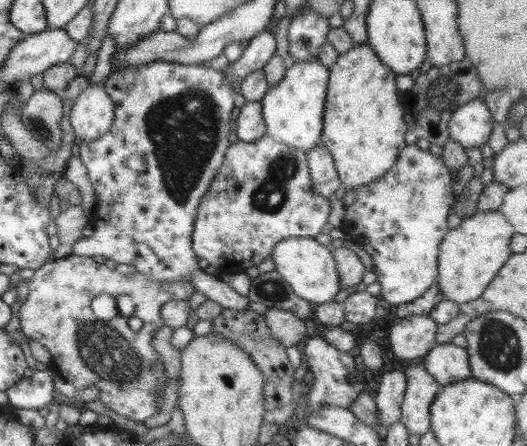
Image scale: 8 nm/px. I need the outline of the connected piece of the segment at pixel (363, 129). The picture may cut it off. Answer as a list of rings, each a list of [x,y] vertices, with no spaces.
[[[355,43],[352,49],[340,53],[338,55],[337,61],[329,68],[329,80],[328,80],[328,89],[326,96],[326,103],[324,106],[324,116],[323,116],[323,132],[321,135],[321,145],[326,147],[330,151],[331,156],[333,157],[338,177],[342,185],[346,186],[350,190],[356,189],[364,184],[375,181],[378,178],[387,174],[390,169],[395,166],[397,158],[399,157],[399,152],[406,147],[405,137],[408,129],[408,124],[404,119],[404,108],[401,106],[402,94],[398,93],[398,88],[396,87],[397,74],[384,65],[380,58],[376,56],[374,49],[366,43]]]

